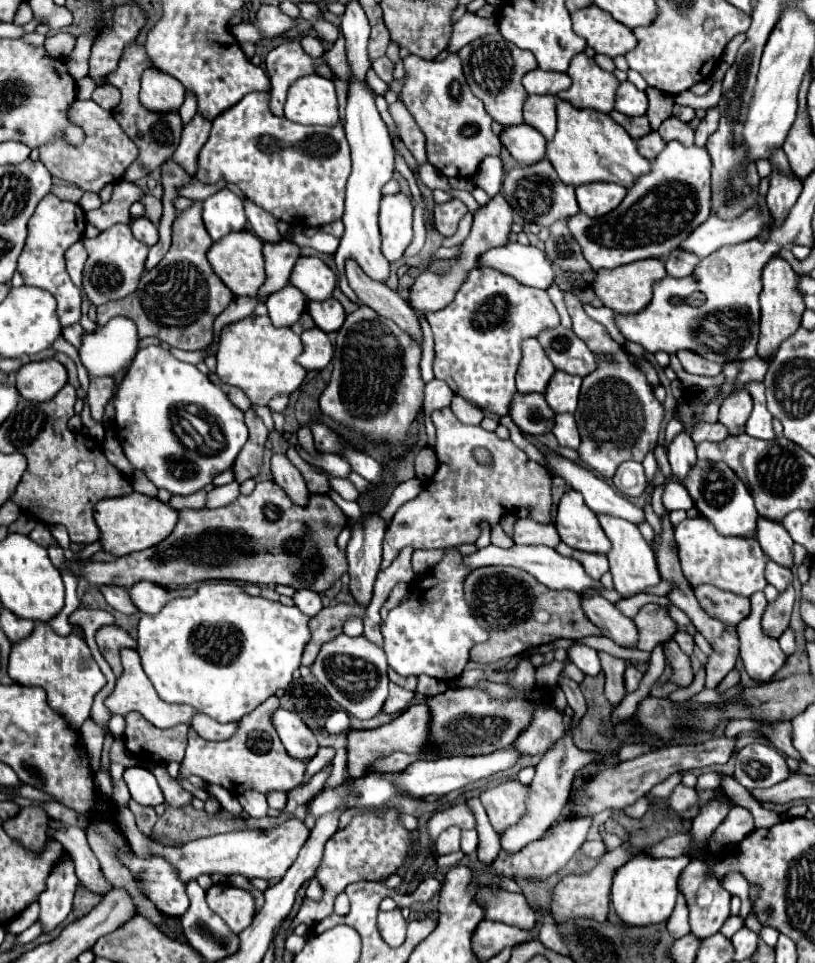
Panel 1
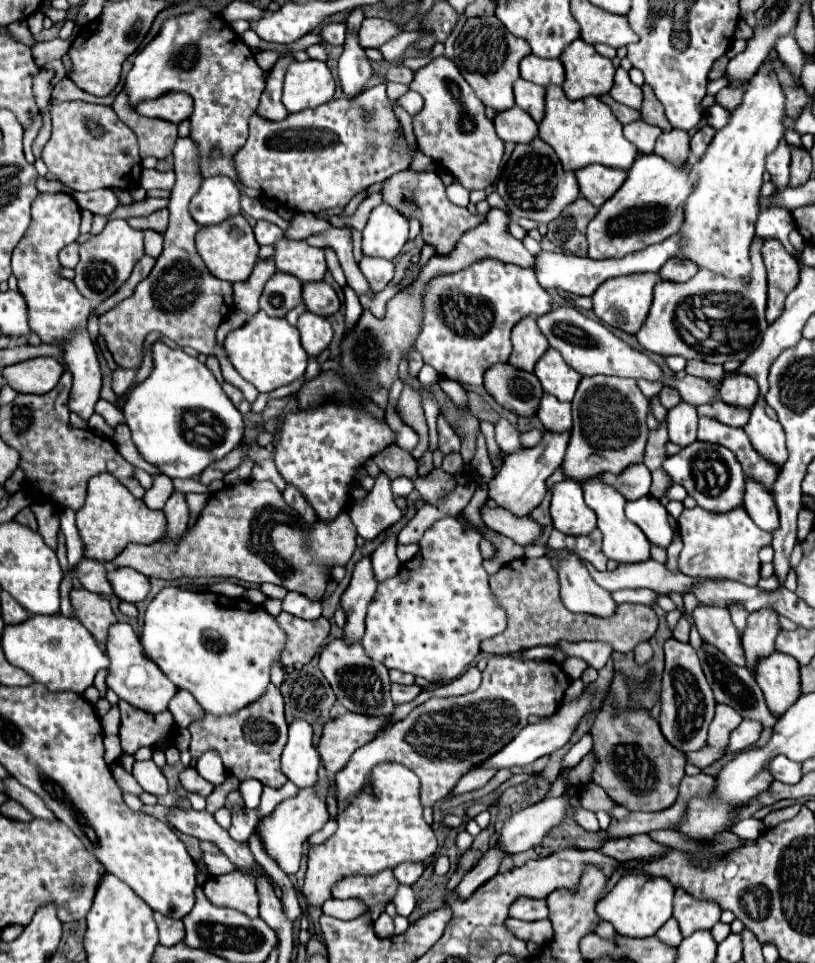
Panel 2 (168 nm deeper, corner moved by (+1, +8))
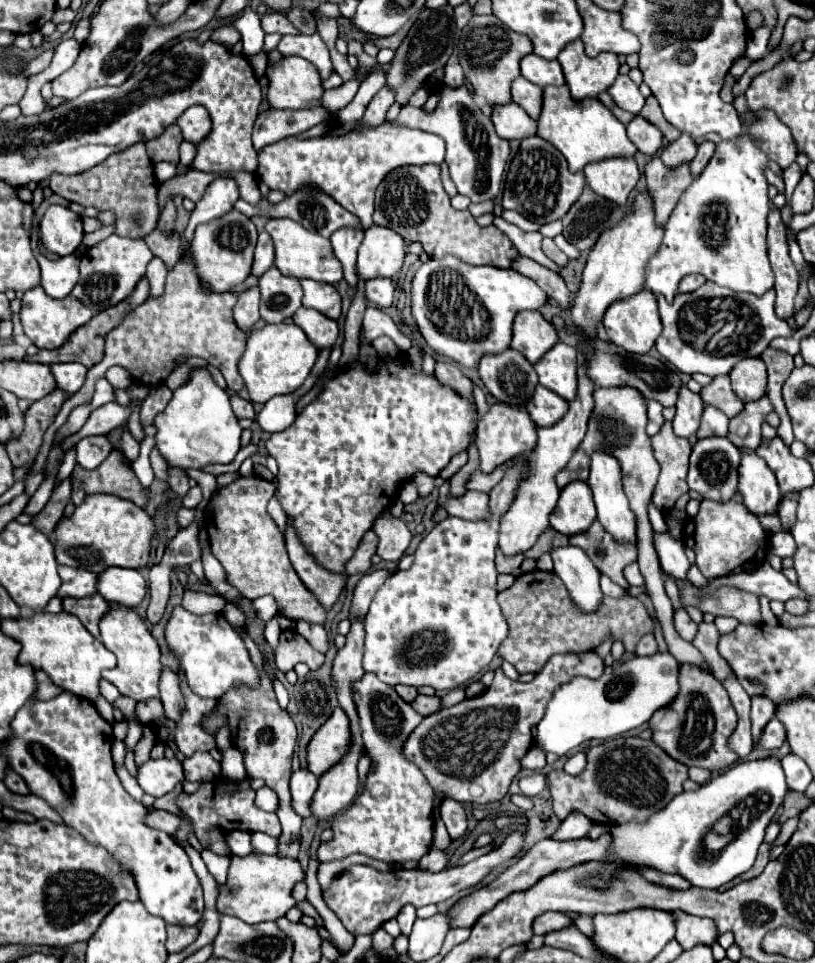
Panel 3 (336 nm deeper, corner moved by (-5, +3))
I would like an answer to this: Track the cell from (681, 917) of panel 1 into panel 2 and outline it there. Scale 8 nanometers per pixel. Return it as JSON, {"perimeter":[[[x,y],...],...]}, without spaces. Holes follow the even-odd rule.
{"perimeter":[[[668,919],[664,927],[656,933],[656,937],[668,947],[678,947],[682,941],[682,935],[680,935],[680,929],[676,927],[676,919]]]}

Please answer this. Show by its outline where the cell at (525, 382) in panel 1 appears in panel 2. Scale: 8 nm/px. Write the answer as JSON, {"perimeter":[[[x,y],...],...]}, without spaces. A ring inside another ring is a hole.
{"perimeter":[[[536,317],[520,319],[512,329],[512,353],[508,363],[514,363],[524,371],[532,371],[548,347],[550,345],[542,335]]]}

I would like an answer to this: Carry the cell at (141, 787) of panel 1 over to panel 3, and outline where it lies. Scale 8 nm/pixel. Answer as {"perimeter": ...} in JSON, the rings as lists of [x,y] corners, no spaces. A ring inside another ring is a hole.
{"perimeter":[[[166,758],[148,760],[146,764],[142,764],[138,768],[136,780],[146,794],[160,798],[160,796],[168,794],[178,782],[184,780],[182,762],[176,758],[172,758],[172,760],[166,760]]]}

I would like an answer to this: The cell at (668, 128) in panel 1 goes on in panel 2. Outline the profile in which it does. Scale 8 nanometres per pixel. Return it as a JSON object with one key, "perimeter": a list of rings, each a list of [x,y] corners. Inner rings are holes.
{"perimeter":[[[676,129],[662,133],[656,141],[654,153],[682,167],[690,159],[690,135],[686,131],[676,131]]]}

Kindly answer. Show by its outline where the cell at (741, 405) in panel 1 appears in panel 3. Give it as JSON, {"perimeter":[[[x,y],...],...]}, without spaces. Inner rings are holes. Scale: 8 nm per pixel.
{"perimeter":[[[746,358],[730,372],[732,388],[742,402],[754,402],[766,394],[766,366],[760,358]]]}

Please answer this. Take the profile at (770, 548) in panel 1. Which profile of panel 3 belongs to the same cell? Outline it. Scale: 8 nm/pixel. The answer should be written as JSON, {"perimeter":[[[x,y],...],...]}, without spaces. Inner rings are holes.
{"perimeter":[[[754,452],[744,454],[738,472],[738,492],[742,496],[744,506],[756,516],[774,514],[780,502],[780,488],[774,480],[774,472],[766,466],[766,462]]]}

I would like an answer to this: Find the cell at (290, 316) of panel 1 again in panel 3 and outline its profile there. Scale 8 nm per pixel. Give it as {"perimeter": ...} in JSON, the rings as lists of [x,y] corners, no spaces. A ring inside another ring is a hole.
{"perimeter":[[[270,268],[260,278],[260,316],[266,322],[284,322],[284,318],[294,316],[302,306],[302,286],[298,278],[282,276],[278,268]]]}

